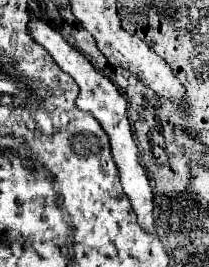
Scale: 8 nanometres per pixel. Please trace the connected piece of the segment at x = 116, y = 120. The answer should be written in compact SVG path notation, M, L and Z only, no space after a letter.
M33 18L33 22L29 24L29 30L31 30L31 36L37 44L41 44L51 56L53 60L59 64L59 68L63 72L67 72L77 84L79 84L79 96L77 96L77 108L93 114L99 124L103 126L103 130L109 134L111 138L111 152L113 152L113 158L117 162L117 168L121 172L121 184L123 184L123 190L129 198L131 204L135 204L135 214L139 218L139 224L149 232L149 236L157 236L157 230L155 230L155 216L153 216L153 210L155 210L155 198L153 198L153 190L149 186L149 178L147 178L147 172L145 168L141 166L139 162L139 150L137 150L137 144L133 140L133 132L131 132L131 126L129 126L129 120L127 120L127 104L125 104L125 98L119 94L119 90L107 82L109 78L101 76L93 64L81 54L77 52L57 30L53 30L49 24Z

